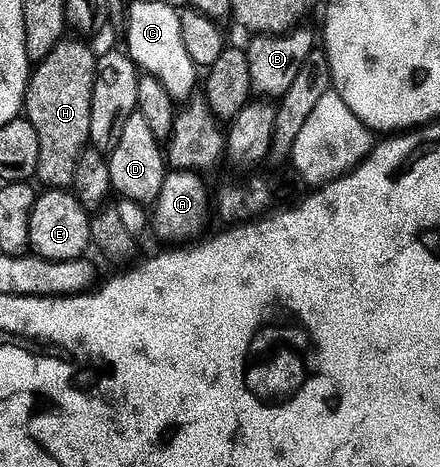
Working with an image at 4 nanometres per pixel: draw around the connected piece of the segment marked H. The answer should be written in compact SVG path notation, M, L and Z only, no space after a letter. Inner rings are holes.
M63 38L46 57L31 70L30 83L26 87L24 104L25 118L32 121L36 133L40 133L40 165L36 176L37 182L46 189L73 188L77 166L90 144L92 120L92 93L94 78L97 75L99 56L86 43L78 39Z

